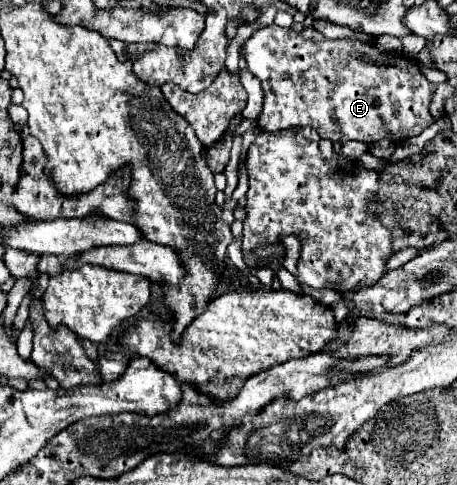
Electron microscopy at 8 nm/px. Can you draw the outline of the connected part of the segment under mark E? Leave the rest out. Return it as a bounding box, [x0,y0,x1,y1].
[242,24,436,144]

